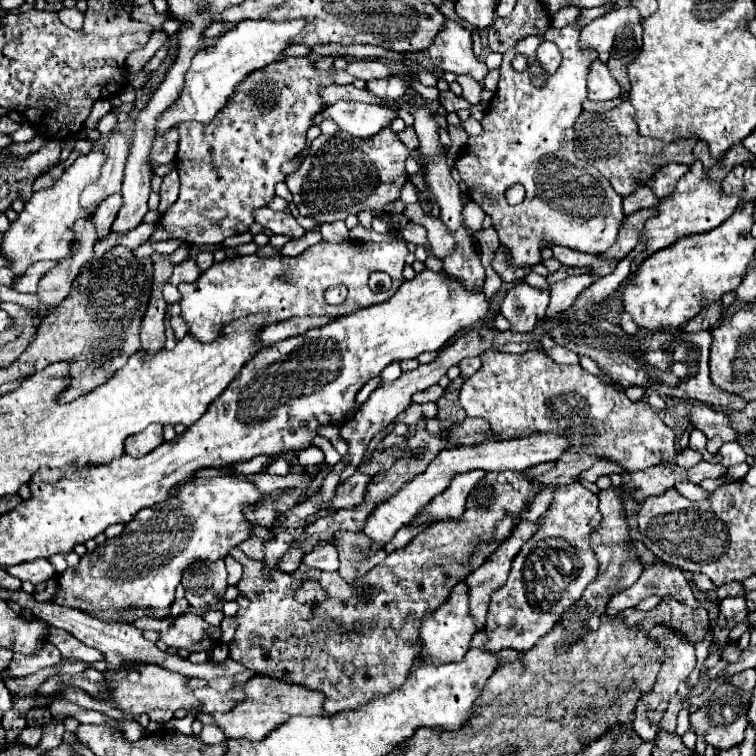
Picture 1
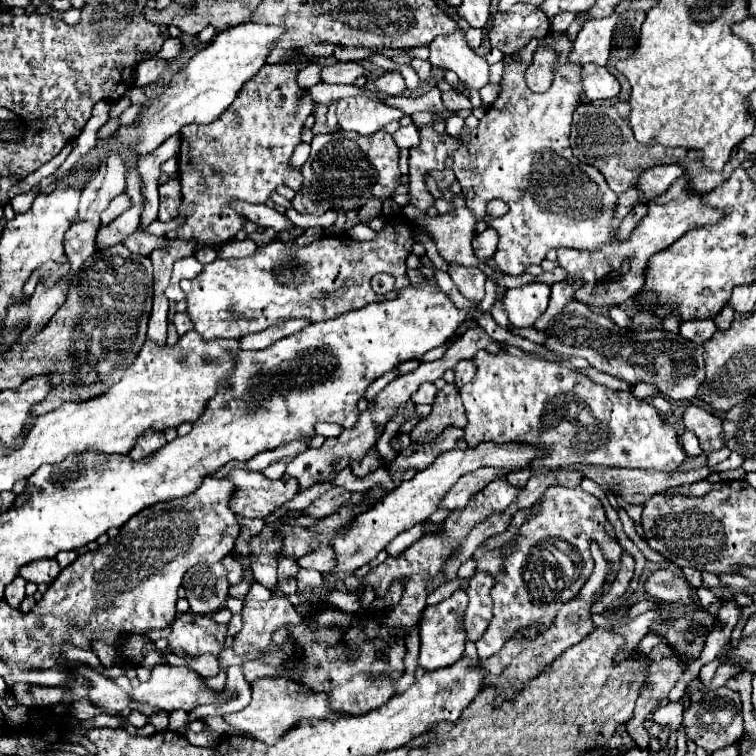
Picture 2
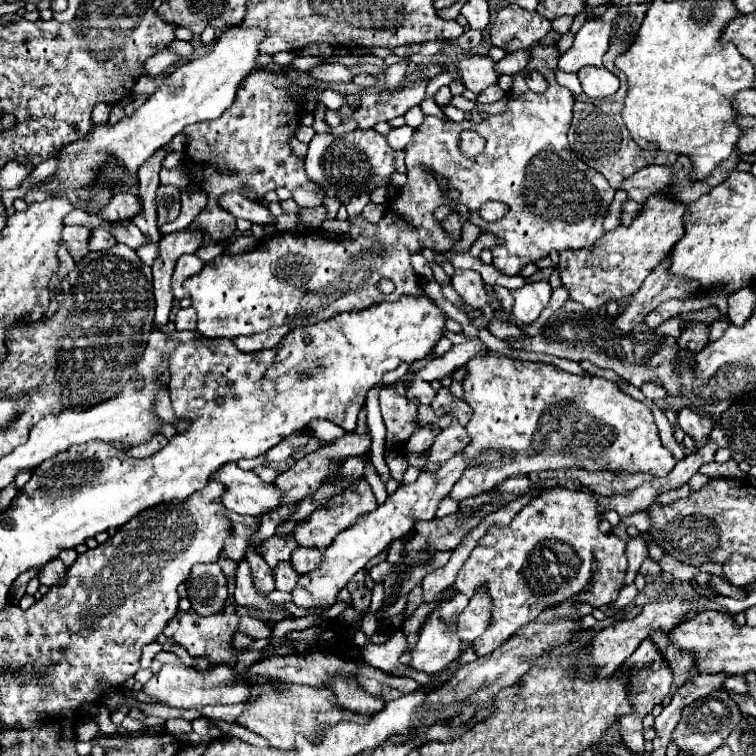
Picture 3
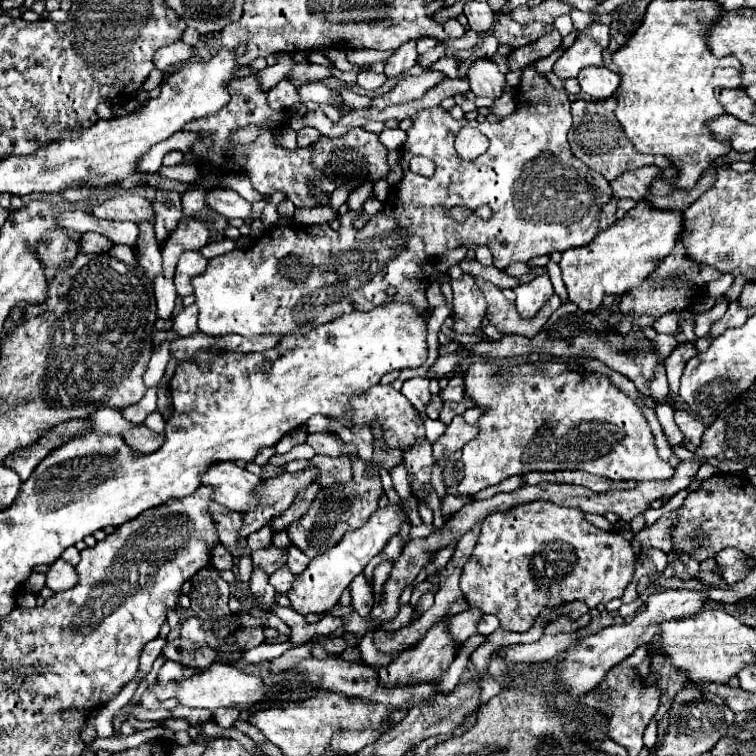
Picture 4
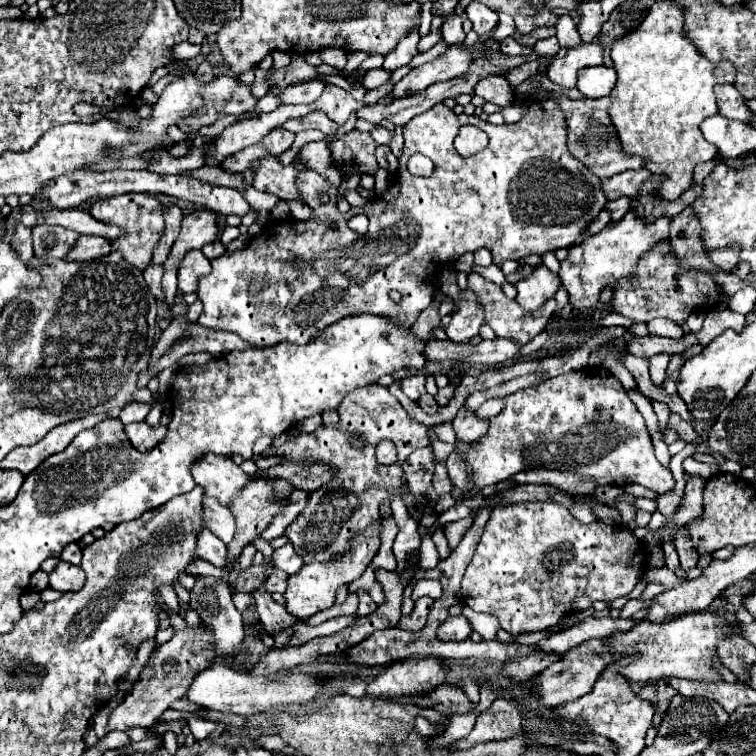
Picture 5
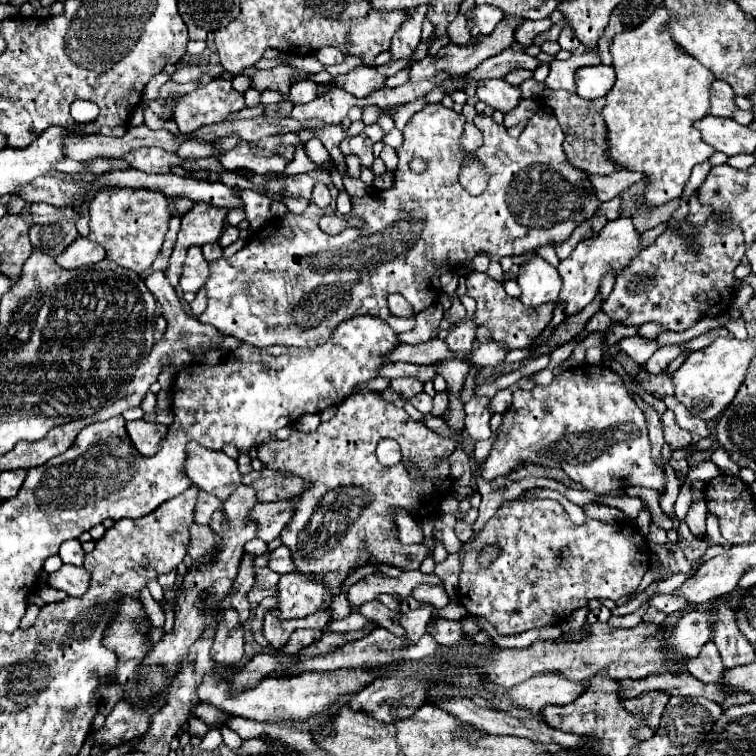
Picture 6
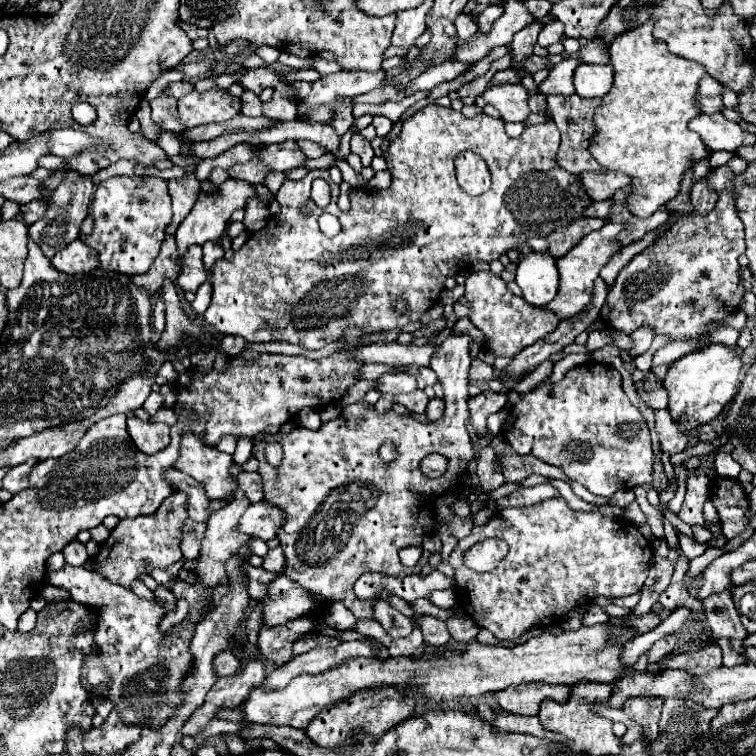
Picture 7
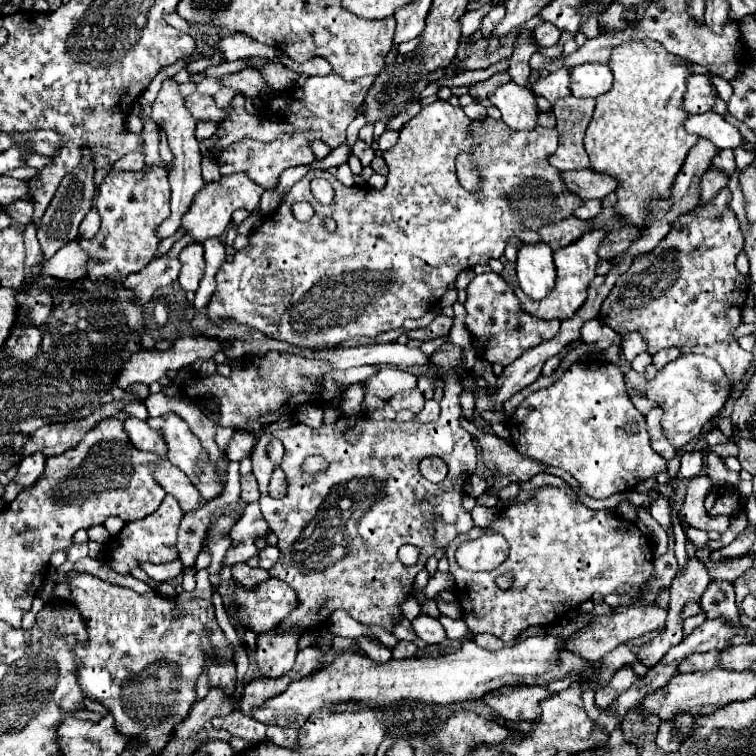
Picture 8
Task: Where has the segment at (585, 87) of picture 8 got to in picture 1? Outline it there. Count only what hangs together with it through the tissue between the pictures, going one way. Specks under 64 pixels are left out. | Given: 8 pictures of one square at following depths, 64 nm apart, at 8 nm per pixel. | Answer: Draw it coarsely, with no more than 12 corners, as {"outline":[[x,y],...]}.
{"outline":[[600,60],[588,70],[588,98],[614,100],[620,84]]}

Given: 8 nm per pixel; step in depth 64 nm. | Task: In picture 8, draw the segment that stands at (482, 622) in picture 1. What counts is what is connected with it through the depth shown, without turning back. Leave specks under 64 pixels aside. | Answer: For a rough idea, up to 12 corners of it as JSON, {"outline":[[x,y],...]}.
{"outline":[[426,614],[412,620],[414,632],[436,646],[446,640],[442,624]]}

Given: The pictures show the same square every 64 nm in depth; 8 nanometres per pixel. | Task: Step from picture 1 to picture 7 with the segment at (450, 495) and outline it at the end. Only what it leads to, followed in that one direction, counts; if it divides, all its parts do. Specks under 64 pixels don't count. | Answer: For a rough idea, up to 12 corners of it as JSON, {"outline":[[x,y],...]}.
{"outline":[[586,362],[522,394],[520,455],[596,496],[652,480],[640,410]]}

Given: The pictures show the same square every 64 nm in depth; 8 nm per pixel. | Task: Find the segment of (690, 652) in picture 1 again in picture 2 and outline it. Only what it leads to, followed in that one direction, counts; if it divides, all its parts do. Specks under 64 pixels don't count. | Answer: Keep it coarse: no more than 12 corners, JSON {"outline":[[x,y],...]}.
{"outline":[[646,634],[634,654],[650,660],[648,680],[638,696],[626,732],[638,748],[648,748],[642,728],[686,662],[662,636]]}

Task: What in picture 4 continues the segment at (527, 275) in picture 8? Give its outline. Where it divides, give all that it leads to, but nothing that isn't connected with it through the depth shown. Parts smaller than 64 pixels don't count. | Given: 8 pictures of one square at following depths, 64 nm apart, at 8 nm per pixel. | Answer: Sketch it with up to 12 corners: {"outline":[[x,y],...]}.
{"outline":[[550,276],[518,284],[520,316],[532,318],[554,294]]}

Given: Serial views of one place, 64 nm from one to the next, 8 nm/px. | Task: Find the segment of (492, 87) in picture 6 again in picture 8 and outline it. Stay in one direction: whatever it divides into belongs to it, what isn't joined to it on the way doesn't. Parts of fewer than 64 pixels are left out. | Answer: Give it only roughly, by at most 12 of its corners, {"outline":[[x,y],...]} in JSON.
{"outline":[[504,84],[490,102],[514,130],[534,130],[536,96],[518,84]]}

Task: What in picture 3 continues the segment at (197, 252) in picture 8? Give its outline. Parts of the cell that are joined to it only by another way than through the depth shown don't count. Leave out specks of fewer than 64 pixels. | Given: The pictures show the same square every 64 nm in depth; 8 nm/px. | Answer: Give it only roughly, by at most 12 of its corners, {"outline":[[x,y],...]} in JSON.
{"outline":[[196,254],[180,256],[174,276],[174,298],[188,296],[184,280],[198,274],[204,262]]}

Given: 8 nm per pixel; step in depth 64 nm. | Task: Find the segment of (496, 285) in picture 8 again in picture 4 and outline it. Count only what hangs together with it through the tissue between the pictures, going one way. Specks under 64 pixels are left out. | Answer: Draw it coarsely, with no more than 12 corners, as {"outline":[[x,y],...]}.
{"outline":[[476,278],[488,322],[502,334],[534,338],[560,308],[554,294],[532,320],[492,282]]}

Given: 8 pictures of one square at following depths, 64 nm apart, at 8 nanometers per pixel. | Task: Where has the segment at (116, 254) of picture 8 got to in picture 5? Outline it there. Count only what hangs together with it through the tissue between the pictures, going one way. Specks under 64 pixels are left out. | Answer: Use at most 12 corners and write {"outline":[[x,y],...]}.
{"outline":[[152,194],[100,198],[90,214],[116,224],[110,241],[126,262],[148,268],[164,234],[164,206]]}

